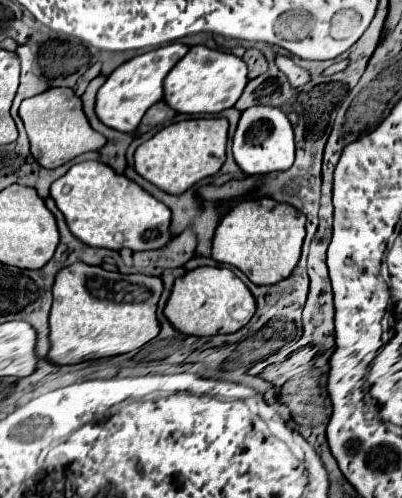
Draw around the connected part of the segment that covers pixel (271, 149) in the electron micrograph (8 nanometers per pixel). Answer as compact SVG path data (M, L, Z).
M251 106L249 110L245 110L233 136L233 156L245 174L269 174L289 170L295 160L293 126L289 118L279 108L271 106Z

